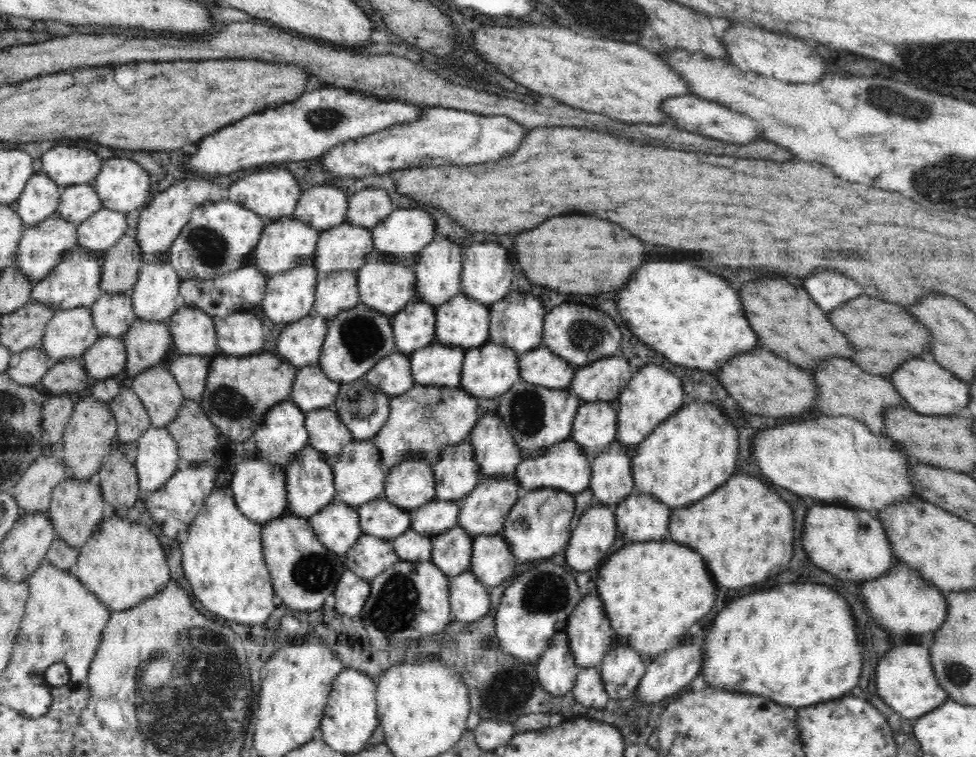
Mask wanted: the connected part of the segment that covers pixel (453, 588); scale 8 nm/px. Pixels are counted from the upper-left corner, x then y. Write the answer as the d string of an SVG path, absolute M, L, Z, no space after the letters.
M472 571L449 576L449 585L453 620L476 622L487 616L490 610L490 597Z

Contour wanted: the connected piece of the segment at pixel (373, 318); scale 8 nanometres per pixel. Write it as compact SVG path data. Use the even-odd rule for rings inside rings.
M361 303L340 312L336 318L326 322L328 330L317 364L330 379L340 384L351 383L364 377L381 358L399 352L390 322L391 317Z

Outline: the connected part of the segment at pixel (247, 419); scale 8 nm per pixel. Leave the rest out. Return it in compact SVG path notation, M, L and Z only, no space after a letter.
M261 351L247 357L235 357L218 353L210 358L210 366L207 374L206 386L200 405L204 413L214 423L219 434L227 436L231 442L240 443L248 440L254 434L256 427L263 421L266 412L275 404L288 399L292 392L292 384L296 378L298 368L284 361L280 355L270 351Z

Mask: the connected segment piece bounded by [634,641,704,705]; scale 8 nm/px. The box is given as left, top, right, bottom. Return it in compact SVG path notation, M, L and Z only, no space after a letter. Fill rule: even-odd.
M686 641L682 645L661 652L647 663L644 676L639 680L634 694L647 705L658 702L662 704L666 699L678 694L686 684L690 684L700 674L702 664L704 664L704 651L700 644Z

